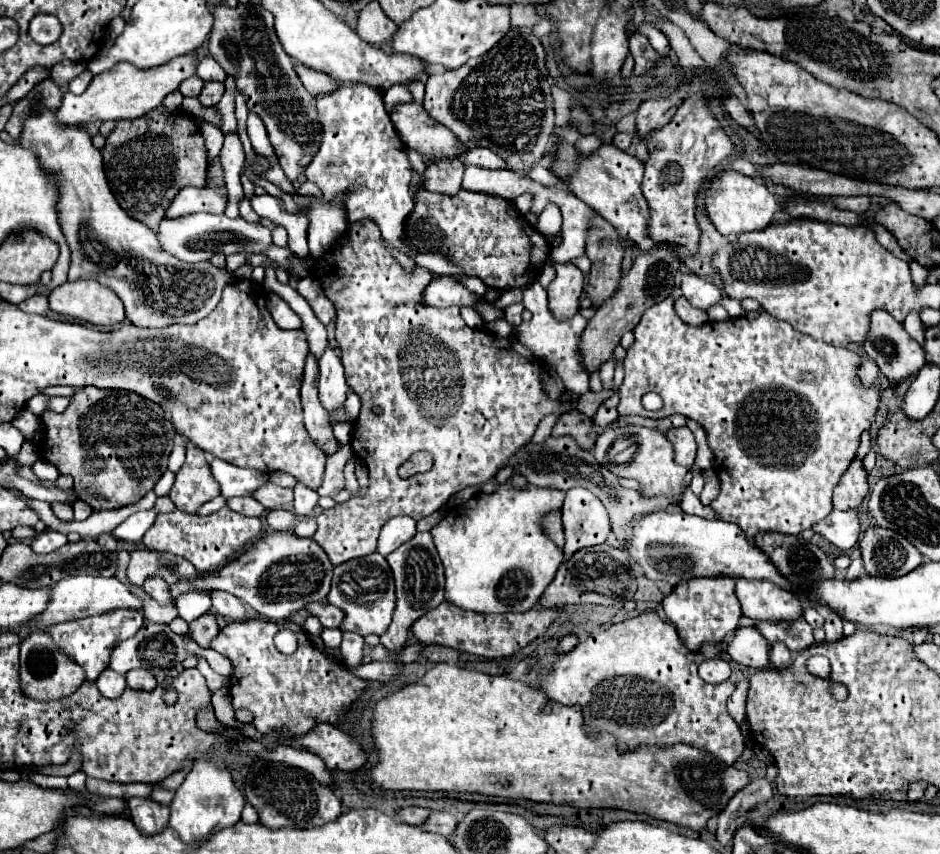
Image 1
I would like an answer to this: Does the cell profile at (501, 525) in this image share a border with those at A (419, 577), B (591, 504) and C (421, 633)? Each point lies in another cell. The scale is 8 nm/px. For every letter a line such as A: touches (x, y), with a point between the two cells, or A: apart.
A: touches (441, 562)
B: touches (562, 502)
C: touches (485, 613)

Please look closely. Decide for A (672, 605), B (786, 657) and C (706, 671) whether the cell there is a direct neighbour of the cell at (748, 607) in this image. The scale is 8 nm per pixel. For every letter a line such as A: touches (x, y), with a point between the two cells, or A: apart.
A: touches (736, 596)
B: apart
C: apart

